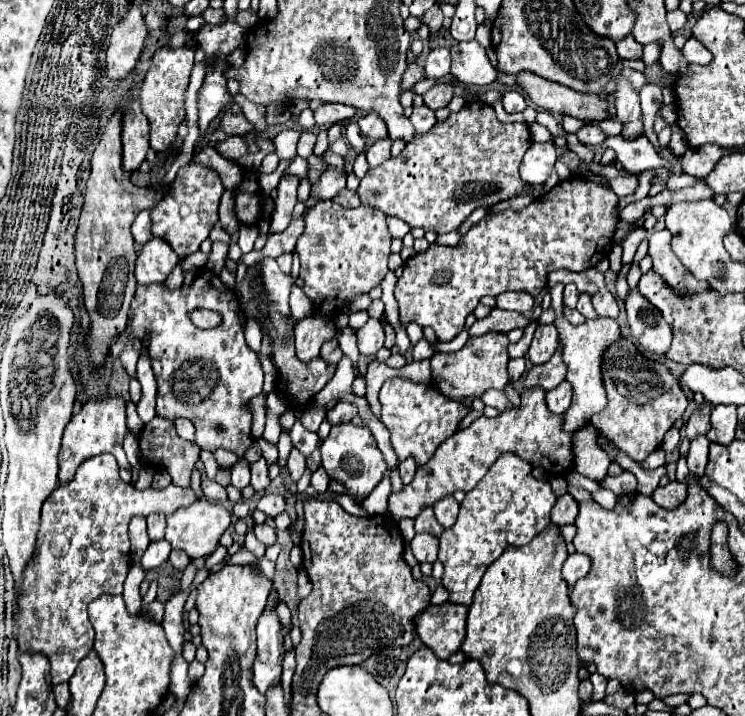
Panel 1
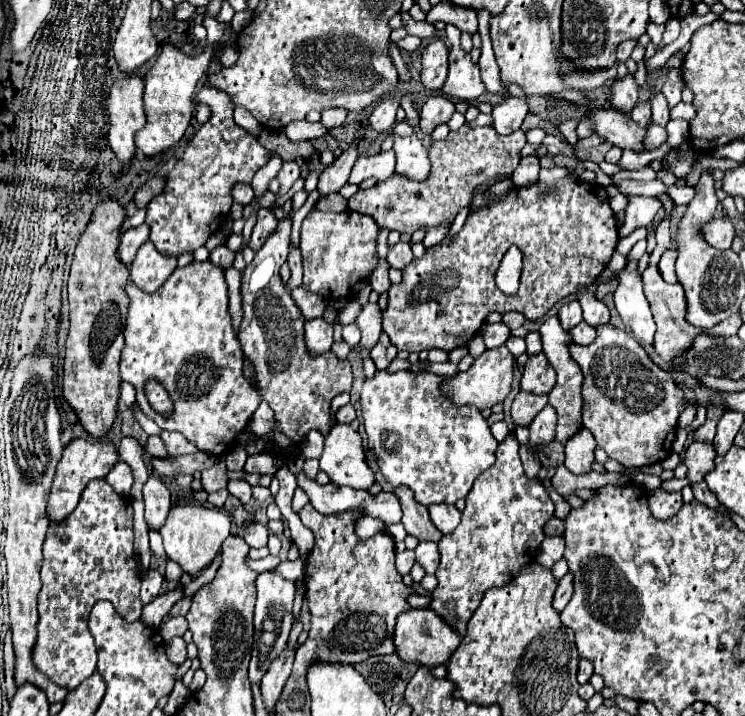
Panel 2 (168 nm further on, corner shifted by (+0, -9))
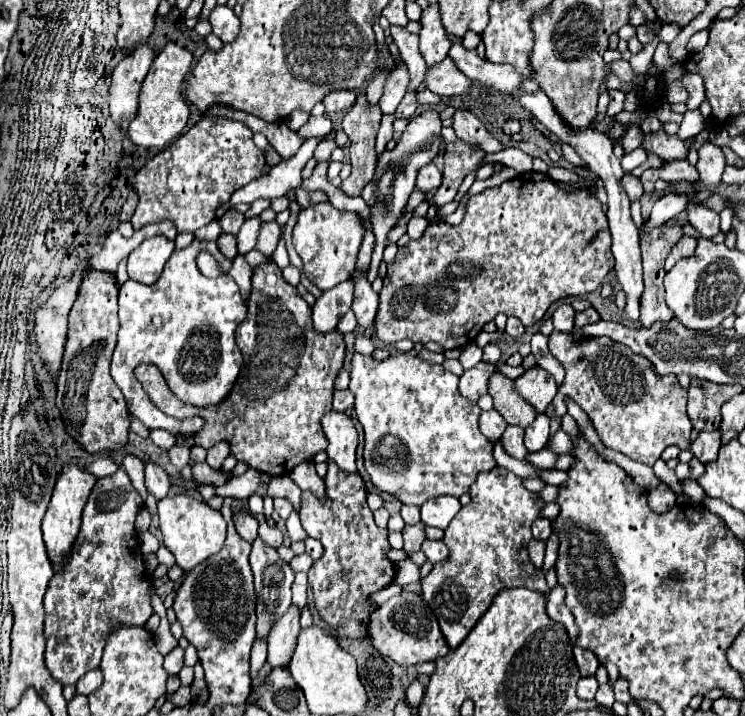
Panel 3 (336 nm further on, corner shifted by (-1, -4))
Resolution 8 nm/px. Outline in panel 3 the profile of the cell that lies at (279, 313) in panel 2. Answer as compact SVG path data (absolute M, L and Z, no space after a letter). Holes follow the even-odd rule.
M272 258L254 268L252 294L248 298L248 316L238 326L236 336L244 354L244 374L240 376L230 396L216 408L196 408L184 404L164 382L156 366L142 364L136 368L136 378L144 386L152 402L168 416L190 418L204 416L206 426L196 440L202 448L210 448L220 440L230 442L230 454L248 462L252 468L282 476L304 460L312 460L316 452L326 450L328 440L320 426L320 418L332 410L334 380L344 366L346 344L338 330L318 334L312 328L312 308L282 278L282 270ZM268 274L276 274L276 282L266 282Z

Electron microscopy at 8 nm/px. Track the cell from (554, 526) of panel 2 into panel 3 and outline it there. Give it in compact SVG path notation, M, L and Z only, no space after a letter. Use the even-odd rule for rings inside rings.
M538 518L538 520L532 524L532 534L534 534L534 538L538 538L538 540L548 540L548 536L552 534L552 522L546 520L546 518Z

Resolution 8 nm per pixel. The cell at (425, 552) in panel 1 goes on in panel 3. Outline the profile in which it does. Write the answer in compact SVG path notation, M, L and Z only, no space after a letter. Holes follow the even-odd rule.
M424 540L422 544L422 552L426 554L426 558L430 562L442 562L446 556L448 556L448 548L442 540Z

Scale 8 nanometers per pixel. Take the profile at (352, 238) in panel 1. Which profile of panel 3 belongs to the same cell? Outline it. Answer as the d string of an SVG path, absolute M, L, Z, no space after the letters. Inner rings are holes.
M330 202L316 204L310 206L308 210L302 210L294 226L292 242L304 262L304 274L308 276L308 280L314 282L320 290L328 290L344 280L350 280L356 268L356 258L364 234L366 228L360 222L358 214L338 210Z

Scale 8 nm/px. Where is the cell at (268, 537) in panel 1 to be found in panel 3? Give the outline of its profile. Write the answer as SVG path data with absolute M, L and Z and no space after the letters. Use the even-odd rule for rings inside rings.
M234 512L234 514L236 514L236 530L238 530L238 534L244 540L254 542L254 538L258 536L258 520L248 512Z

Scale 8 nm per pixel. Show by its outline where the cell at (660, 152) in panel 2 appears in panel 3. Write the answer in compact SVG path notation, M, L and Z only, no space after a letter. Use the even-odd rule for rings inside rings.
M688 110L683 115L683 121L677 136L682 140L687 140L689 137L696 136L704 129L704 117L701 112L696 110Z

